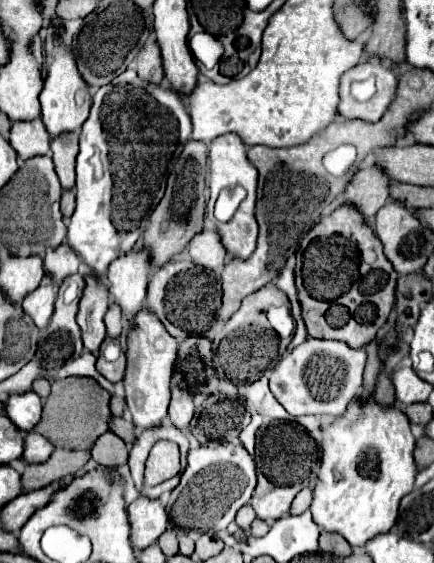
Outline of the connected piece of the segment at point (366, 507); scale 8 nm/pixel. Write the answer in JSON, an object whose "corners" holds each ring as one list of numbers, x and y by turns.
{"corners":[[354,400,350,402,344,416,336,418,324,430,324,450,322,450,322,466,318,470,318,482,314,486,314,500,312,500,312,518,324,532,342,534,350,546,364,546,370,538,388,532,396,518,398,518,398,504,400,500,412,492,414,488,414,446,416,438,410,432,410,422,402,410,396,406,382,408,374,400,366,404]]}

